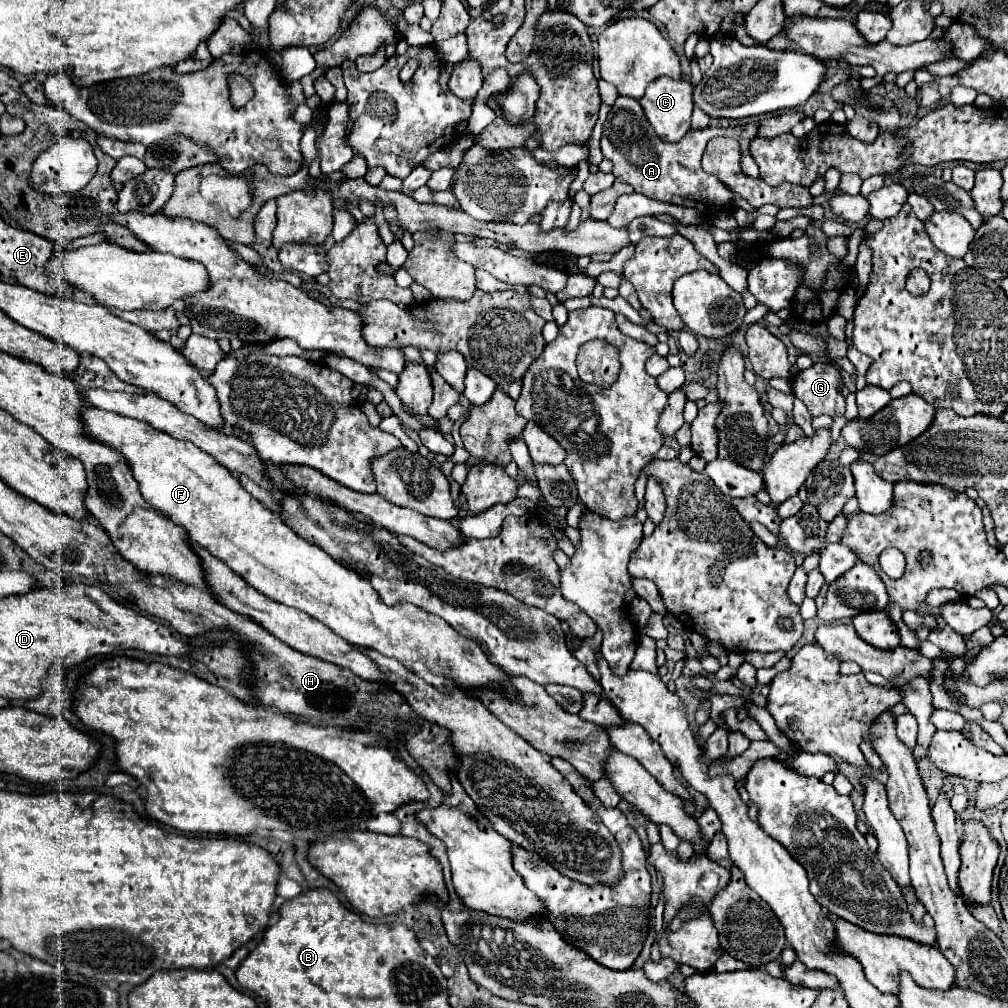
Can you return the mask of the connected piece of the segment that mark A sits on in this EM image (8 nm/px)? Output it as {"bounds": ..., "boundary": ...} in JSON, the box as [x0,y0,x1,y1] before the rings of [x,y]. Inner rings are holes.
{"bounds":[601,97,733,217],"boundary":[[[627,97],[617,99],[617,103],[613,105],[611,119],[613,117],[615,119],[625,117],[625,125],[617,127],[611,121],[605,123],[605,131],[601,137],[601,151],[607,159],[613,161],[613,175],[623,183],[633,185],[635,193],[643,193],[651,199],[667,201],[667,203],[675,203],[675,205],[683,205],[683,207],[697,207],[697,209],[705,211],[705,217],[709,217],[711,213],[715,213],[721,207],[733,205],[731,191],[723,183],[719,183],[713,175],[705,173],[701,167],[701,157],[703,157],[707,141],[713,135],[721,135],[721,129],[713,131],[711,127],[707,127],[707,129],[699,129],[699,131],[689,131],[681,141],[665,143],[653,133],[639,103],[633,99],[627,99]],[[629,125],[639,125],[639,127],[631,127],[633,135],[629,139],[623,139]],[[617,129],[621,129],[621,137],[617,137],[617,133],[613,137],[613,131],[617,131]],[[635,131],[639,131],[639,137],[635,137]]]}

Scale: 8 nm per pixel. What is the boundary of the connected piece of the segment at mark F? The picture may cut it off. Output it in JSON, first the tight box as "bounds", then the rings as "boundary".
{"bounds":[81,407,515,699],"boundary":[[[85,407],[81,411],[81,423],[85,429],[85,435],[93,441],[99,441],[103,445],[109,445],[113,451],[121,453],[125,461],[129,463],[133,477],[139,483],[141,495],[145,501],[155,507],[157,511],[165,513],[169,519],[173,519],[177,525],[181,525],[191,541],[199,543],[203,549],[213,553],[213,557],[221,559],[227,567],[231,567],[237,575],[241,575],[251,587],[255,587],[259,593],[267,595],[273,601],[279,601],[289,607],[297,607],[311,617],[325,623],[331,631],[335,631],[339,637],[345,637],[345,641],[353,645],[365,645],[369,649],[379,651],[385,657],[393,657],[399,663],[403,663],[411,673],[425,679],[431,685],[441,687],[445,679],[451,679],[457,687],[475,689],[487,683],[497,683],[515,699],[515,689],[509,685],[507,675],[497,667],[491,665],[481,647],[461,637],[451,625],[447,625],[441,617],[429,615],[423,609],[411,605],[411,603],[397,603],[397,605],[385,605],[379,597],[379,593],[369,585],[367,579],[359,577],[355,571],[341,567],[335,559],[331,559],[325,551],[319,547],[307,543],[299,535],[295,535],[281,517],[267,509],[261,501],[251,497],[235,475],[231,475],[223,465],[219,465],[211,455],[201,451],[191,441],[179,441],[171,437],[165,431],[159,431],[151,427],[145,421],[131,419],[113,411],[103,411],[97,407]]]}

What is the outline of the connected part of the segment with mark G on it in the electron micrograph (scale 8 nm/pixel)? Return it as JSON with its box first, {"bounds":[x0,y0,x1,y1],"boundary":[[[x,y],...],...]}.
{"bounds":[793,361,845,417],"boundary":[[[827,361],[799,371],[793,379],[795,397],[799,397],[807,405],[811,417],[845,415],[845,397],[841,395],[841,387],[841,371]]]}

